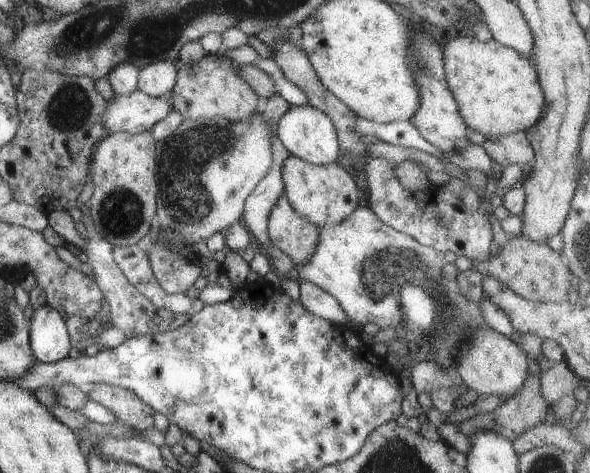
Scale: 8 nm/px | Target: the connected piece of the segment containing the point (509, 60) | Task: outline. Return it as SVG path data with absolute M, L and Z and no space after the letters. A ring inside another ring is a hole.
M471 33L452 38L443 50L445 74L464 123L484 137L527 132L541 120L546 98L538 72L528 59L496 40L480 42Z

